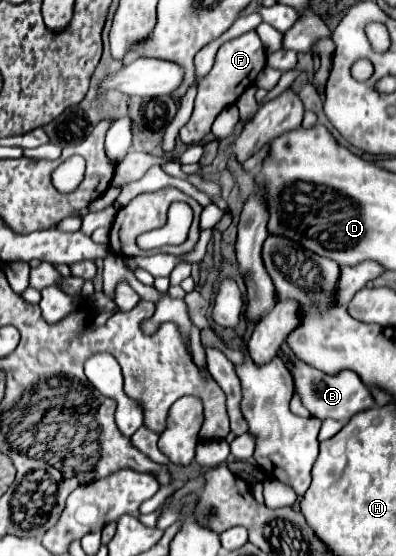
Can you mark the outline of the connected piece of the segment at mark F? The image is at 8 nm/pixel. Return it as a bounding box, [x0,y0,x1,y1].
[180,31,266,145]

